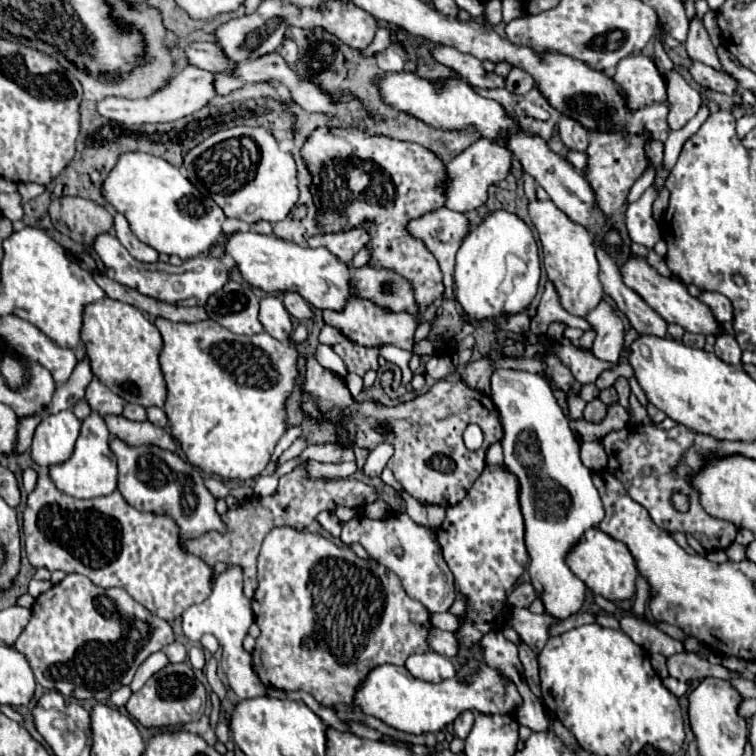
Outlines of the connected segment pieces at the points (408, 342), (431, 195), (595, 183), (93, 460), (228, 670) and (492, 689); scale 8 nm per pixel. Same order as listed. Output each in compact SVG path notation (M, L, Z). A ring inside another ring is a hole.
M351 298L343 312L325 310L323 312L323 320L325 320L325 324L337 328L345 338L355 340L355 344L363 344L363 346L393 344L393 346L399 346L399 348L405 348L405 350L411 350L413 334L415 334L415 328L419 324L409 314L393 314L393 312L381 310L379 306L371 304L369 300L361 300L361 298Z
M319 128L311 134L311 138L305 142L301 150L311 174L313 174L313 196L315 204L321 214L321 222L325 230L345 230L363 222L373 224L371 232L371 266L377 268L391 268L399 274L403 274L407 280L411 280L417 304L421 312L439 296L443 296L443 274L439 270L439 264L435 256L415 238L411 238L405 230L407 220L423 216L435 208L441 208L445 204L445 166L443 162L429 152L427 148L413 144L413 142L399 142L385 136L371 136L361 130L329 130ZM369 184L379 184L379 192L371 192L371 198L367 194Z
M605 132L591 134L591 142L587 148L587 156L589 156L587 180L599 200L601 210L607 216L613 216L613 212L623 206L623 202L627 200L629 188L649 166L643 150L647 140L649 140L647 134L645 136L621 136L621 134L605 134Z
M91 412L83 420L83 428L73 456L67 462L49 468L49 474L61 492L75 498L99 498L109 496L117 490L117 460L113 450L109 448L109 436L111 434L105 424L105 418L99 416L99 412Z
M229 565L228 569L217 577L213 592L207 600L203 600L201 604L189 606L183 612L183 632L191 642L201 640L201 636L205 632L211 632L219 640L219 644L223 648L221 668L227 676L229 688L239 698L257 698L257 696L263 696L267 690L251 666L251 654L247 654L243 650L243 638L247 636L247 630L251 624L253 624L251 600L245 598L245 594L243 594L243 571L237 565Z
M477 646L463 648L463 656L467 662L457 670L457 676L453 680L443 680L439 684L415 678L405 666L377 666L369 672L361 690L355 694L355 704L365 714L375 716L385 724L409 734L439 732L465 710L481 712L487 716L513 714L515 708L519 708L519 704L523 702L515 682L507 680L507 676L503 676L503 672L499 672L497 668L487 666Z

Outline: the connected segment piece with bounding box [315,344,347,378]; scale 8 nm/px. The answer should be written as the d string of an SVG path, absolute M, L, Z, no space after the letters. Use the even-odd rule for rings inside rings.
M319 344L317 346L317 354L315 354L315 360L323 366L323 368L327 368L329 372L333 372L335 376L339 376L339 378L345 378L345 374L347 374L347 370L345 370L345 364L343 364L343 360L333 352L333 348L329 348L329 346L323 346L323 344Z

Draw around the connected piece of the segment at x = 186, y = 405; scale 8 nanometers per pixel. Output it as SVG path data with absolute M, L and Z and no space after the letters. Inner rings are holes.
M157 318L155 320L155 326L159 328L161 336L163 336L163 350L161 350L161 370L163 370L163 376L165 376L165 382L167 382L167 402L165 402L165 412L169 416L169 424L171 424L171 434L179 440L183 452L187 454L189 462L197 468L201 468L203 472L207 474L217 474L225 480L251 480L251 478L257 478L265 466L271 462L271 456L273 456L273 450L279 442L279 438L287 432L287 400L289 396L293 394L293 388L297 384L297 378L299 378L299 352L297 348L293 348L291 344L287 342L279 342L275 338L271 338L267 332L261 332L261 334L253 334L253 336L239 336L239 334L233 334L229 332L227 328L223 328L221 324L215 324L213 320L203 320L203 322L197 322L197 324L175 324L175 322L169 322L165 318Z

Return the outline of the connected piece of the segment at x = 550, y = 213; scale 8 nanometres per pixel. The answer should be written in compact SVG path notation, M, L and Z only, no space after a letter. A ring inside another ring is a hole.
M551 200L529 202L529 216L539 232L543 246L543 266L549 280L555 284L561 306L573 316L585 316L603 300L603 286L599 280L599 262L595 256L593 236L583 228L573 224L565 212L561 212Z

